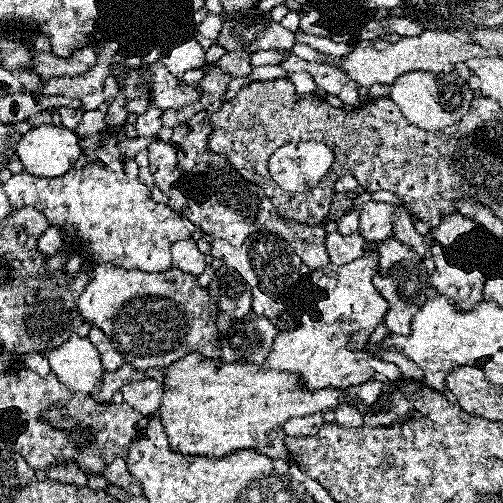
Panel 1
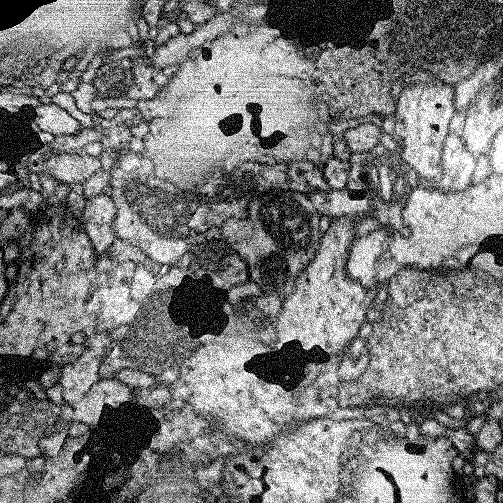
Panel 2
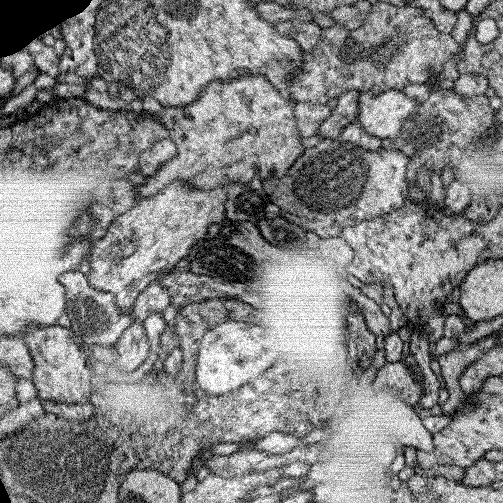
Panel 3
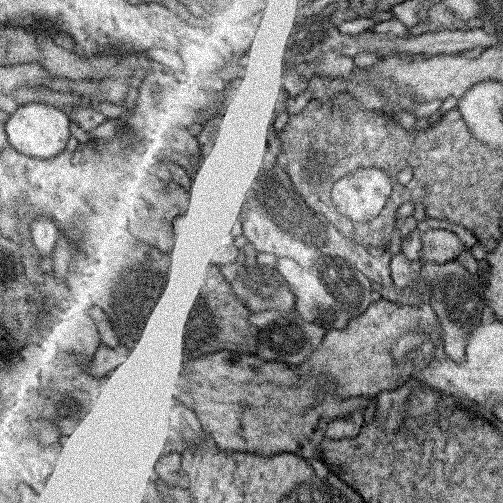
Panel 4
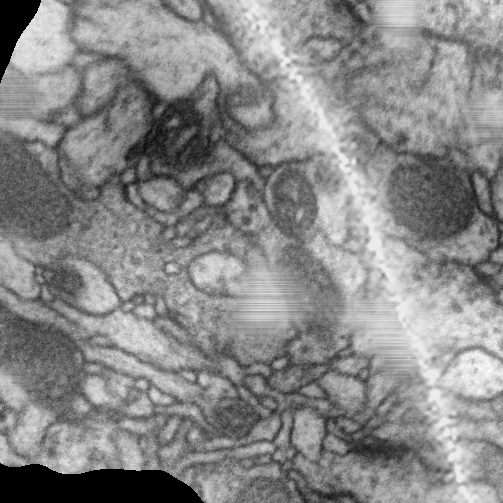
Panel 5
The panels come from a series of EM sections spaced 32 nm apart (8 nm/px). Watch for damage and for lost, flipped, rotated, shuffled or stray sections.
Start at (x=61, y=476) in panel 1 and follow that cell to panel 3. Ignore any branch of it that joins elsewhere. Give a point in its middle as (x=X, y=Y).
(x=350, y=16)

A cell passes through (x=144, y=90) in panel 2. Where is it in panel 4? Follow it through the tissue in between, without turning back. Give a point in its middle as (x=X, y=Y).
(x=330, y=66)

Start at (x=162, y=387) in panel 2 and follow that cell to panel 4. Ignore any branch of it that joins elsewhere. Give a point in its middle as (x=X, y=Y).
(x=106, y=358)

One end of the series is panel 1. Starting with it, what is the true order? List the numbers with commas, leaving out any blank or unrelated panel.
1, 3, 4, 5, 2

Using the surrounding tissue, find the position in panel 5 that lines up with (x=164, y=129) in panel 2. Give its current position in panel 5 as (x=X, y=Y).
(x=245, y=352)

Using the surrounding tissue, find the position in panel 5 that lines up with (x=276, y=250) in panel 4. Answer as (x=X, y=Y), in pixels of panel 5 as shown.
(x=340, y=253)

